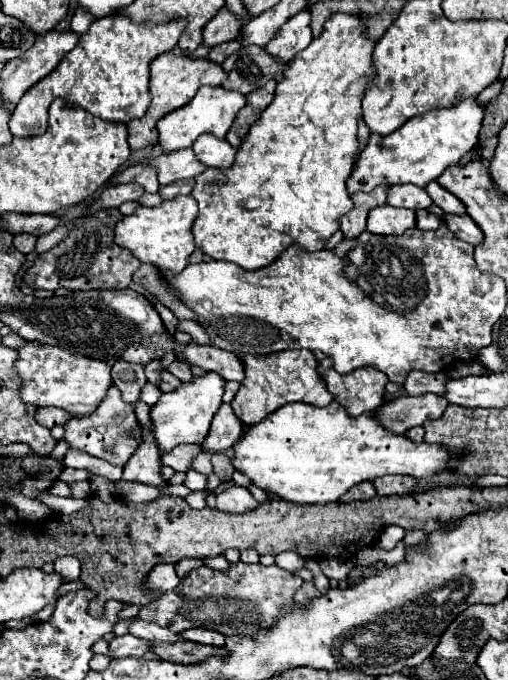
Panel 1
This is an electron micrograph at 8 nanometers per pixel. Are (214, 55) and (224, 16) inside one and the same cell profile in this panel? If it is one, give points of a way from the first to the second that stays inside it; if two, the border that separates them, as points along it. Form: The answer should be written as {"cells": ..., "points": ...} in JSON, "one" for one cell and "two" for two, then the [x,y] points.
{"cells":"two","points":[[212,47],[239,38]]}

